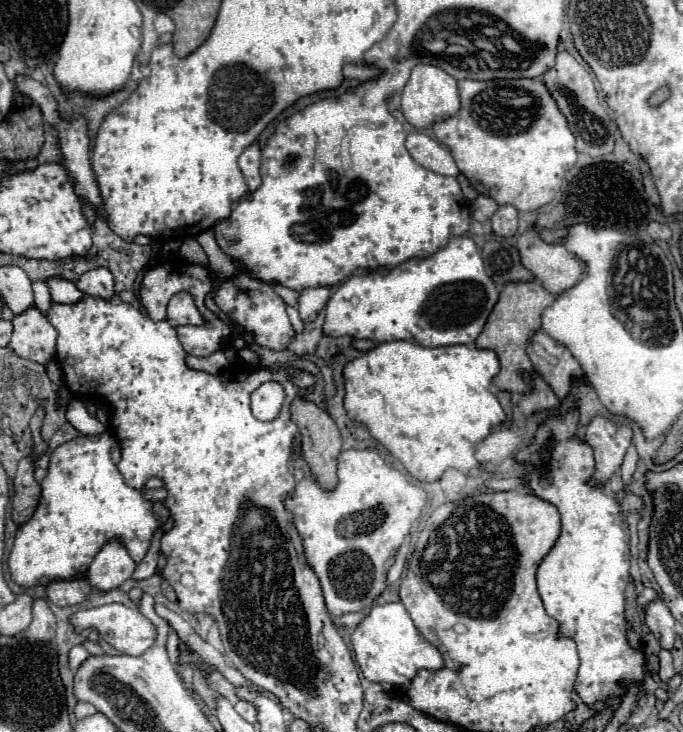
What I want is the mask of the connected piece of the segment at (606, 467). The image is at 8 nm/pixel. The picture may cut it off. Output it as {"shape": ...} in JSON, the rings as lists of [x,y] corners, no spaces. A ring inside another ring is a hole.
{"shape":[[[596,414],[584,430],[584,440],[592,446],[596,460],[592,482],[604,484],[620,468],[626,448],[632,442],[632,428]]]}

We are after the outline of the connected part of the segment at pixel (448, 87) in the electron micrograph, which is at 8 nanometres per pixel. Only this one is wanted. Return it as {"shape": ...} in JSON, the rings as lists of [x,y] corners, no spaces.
{"shape":[[[418,64],[412,68],[412,76],[402,90],[402,114],[414,128],[428,128],[434,122],[454,116],[460,108],[460,96],[456,80],[448,76],[442,68],[432,64]]]}

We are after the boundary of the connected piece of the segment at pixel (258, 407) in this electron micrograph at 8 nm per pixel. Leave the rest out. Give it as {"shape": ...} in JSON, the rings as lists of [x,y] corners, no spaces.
{"shape":[[[276,382],[262,384],[252,394],[252,412],[258,420],[274,420],[284,402],[284,390]]]}

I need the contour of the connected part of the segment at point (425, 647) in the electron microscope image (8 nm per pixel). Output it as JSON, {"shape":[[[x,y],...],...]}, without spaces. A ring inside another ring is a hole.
{"shape":[[[400,602],[374,606],[352,632],[352,650],[358,658],[362,674],[370,682],[388,682],[400,686],[410,682],[420,668],[438,670],[444,666],[438,648],[418,636],[406,608]]]}

